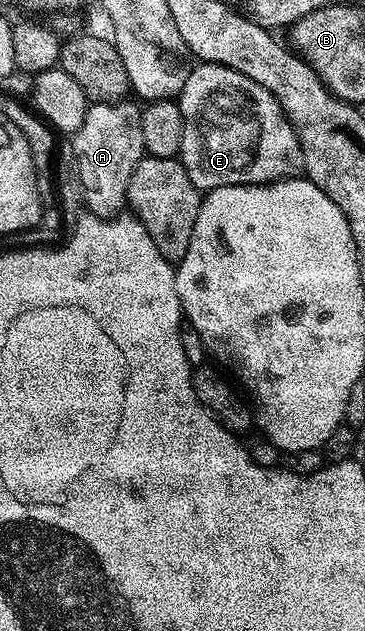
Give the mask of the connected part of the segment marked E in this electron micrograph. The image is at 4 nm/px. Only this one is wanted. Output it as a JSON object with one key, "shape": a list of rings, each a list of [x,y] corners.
{"shape":[[[213,62],[193,65],[178,101],[182,112],[182,120],[184,121],[182,124],[182,148],[178,160],[186,168],[190,180],[197,190],[207,192],[223,186],[258,186],[285,178],[299,178],[304,174],[304,157],[302,156],[302,148],[296,135],[296,129],[288,123],[288,117],[282,112],[275,96],[270,92],[266,92],[266,88],[262,88],[262,84],[254,84],[254,80],[250,80],[250,76],[242,76],[242,72],[234,72],[234,68],[226,68]]]}

